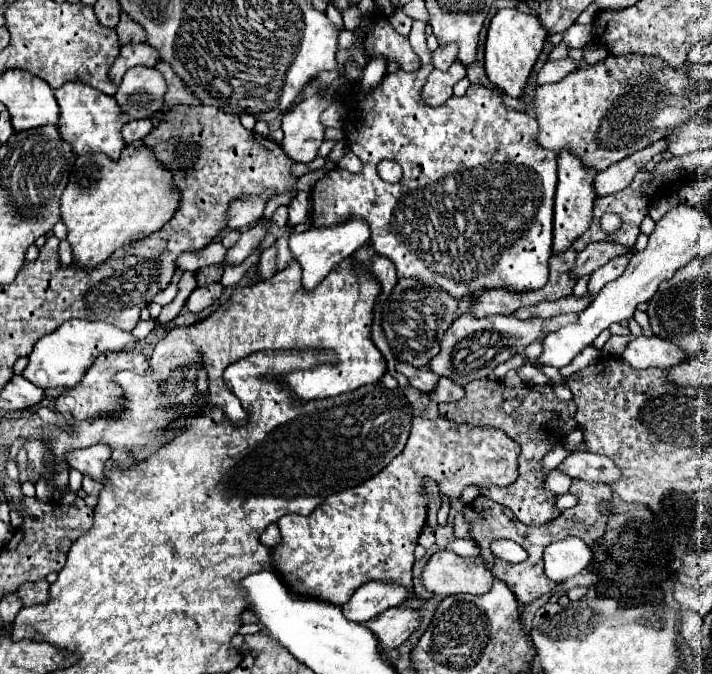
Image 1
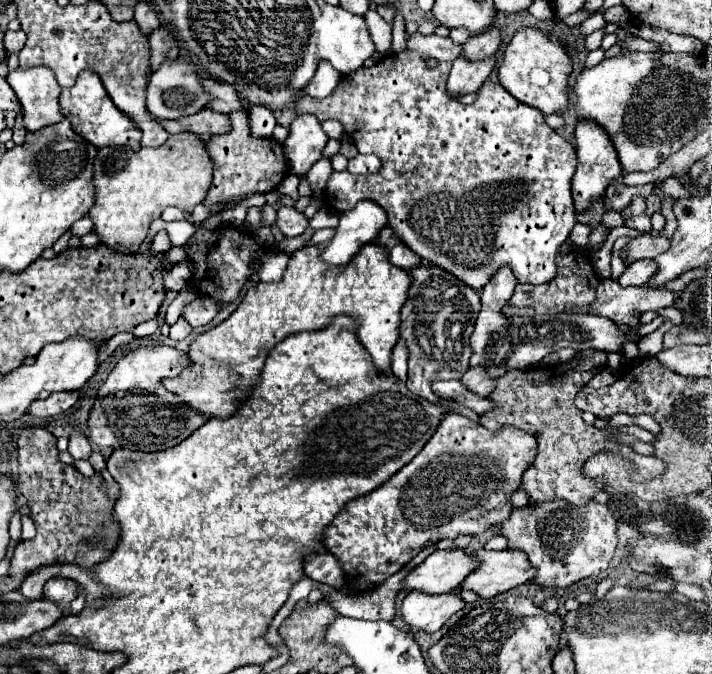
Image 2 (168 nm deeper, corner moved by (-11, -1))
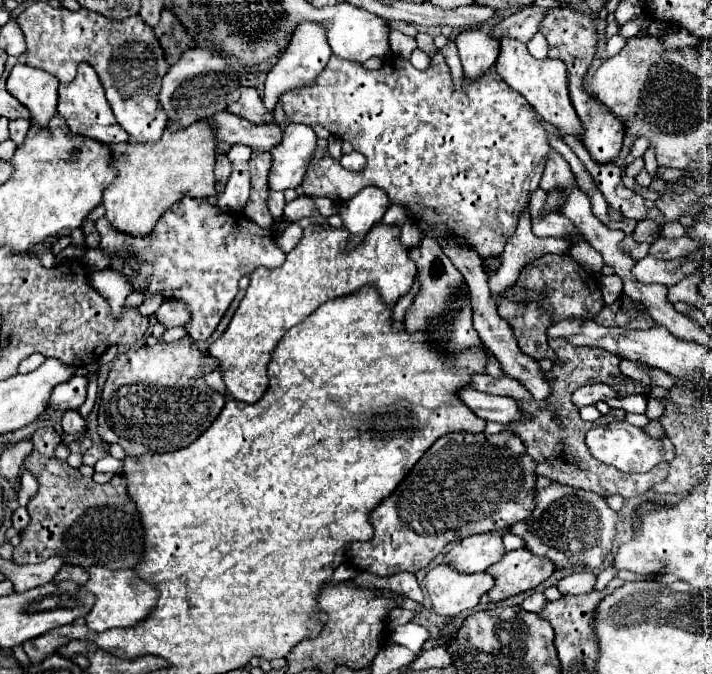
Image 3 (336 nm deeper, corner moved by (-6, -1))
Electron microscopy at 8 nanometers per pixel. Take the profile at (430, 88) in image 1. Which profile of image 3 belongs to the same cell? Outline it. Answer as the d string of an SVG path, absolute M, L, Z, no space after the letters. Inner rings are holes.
M489 26L473 28L459 34L455 40L465 78L471 82L479 80L495 64L499 54L499 42L491 40L487 32L489 32Z

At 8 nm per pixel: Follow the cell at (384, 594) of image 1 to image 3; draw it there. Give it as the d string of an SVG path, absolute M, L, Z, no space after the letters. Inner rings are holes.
M501 532L491 534L477 534L463 538L459 544L455 544L447 554L443 564L461 572L461 574L473 574L483 572L491 564L499 562L505 554Z

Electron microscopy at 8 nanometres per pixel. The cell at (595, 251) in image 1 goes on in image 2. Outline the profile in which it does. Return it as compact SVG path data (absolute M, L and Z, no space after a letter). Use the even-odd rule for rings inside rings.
M642 234L626 244L628 250L628 260L642 260L642 258L654 258L656 254L662 254L670 248L670 238L664 236L652 236L652 234Z

